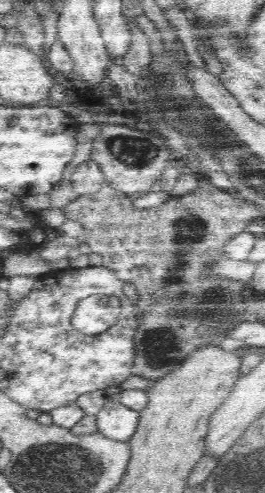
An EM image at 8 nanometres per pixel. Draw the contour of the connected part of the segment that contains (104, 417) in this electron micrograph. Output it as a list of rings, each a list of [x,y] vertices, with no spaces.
[[[108,398],[95,416],[98,432],[105,438],[128,442],[138,429],[140,412]]]

